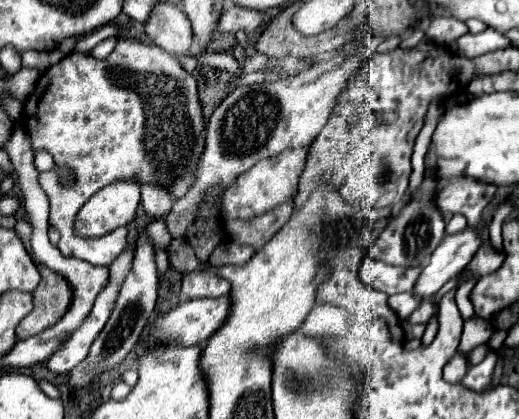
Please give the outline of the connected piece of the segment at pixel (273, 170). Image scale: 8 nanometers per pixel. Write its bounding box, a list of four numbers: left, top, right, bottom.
[222,148,308,220]

